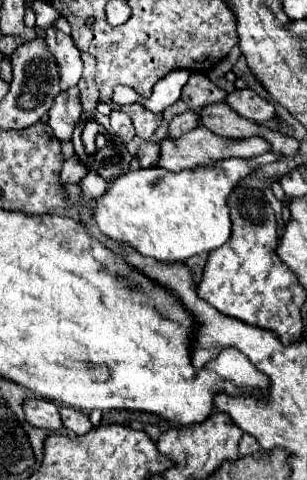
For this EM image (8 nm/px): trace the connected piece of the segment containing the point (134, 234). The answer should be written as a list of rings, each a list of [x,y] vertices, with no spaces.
[[[267,152],[259,158],[239,158],[239,160],[225,160],[225,162],[215,162],[212,166],[199,166],[195,169],[181,170],[179,174],[173,174],[163,168],[139,168],[131,170],[123,176],[119,176],[111,188],[97,200],[95,206],[95,222],[101,234],[115,242],[125,242],[131,248],[135,248],[141,256],[153,258],[157,262],[183,262],[195,254],[201,252],[211,252],[219,246],[223,246],[229,240],[231,234],[231,218],[229,218],[229,208],[227,208],[227,196],[233,190],[233,186],[245,178],[249,172],[253,172],[261,164],[271,164],[277,162],[279,154]]]

